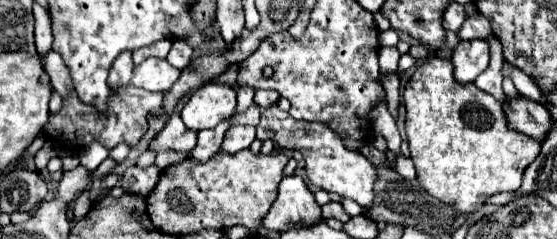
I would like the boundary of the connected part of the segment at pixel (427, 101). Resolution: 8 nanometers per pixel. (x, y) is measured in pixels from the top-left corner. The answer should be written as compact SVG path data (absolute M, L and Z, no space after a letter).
M432 58L418 66L412 80L404 88L406 106L406 134L410 142L410 158L414 162L418 182L430 196L452 206L458 214L476 212L490 196L500 192L514 192L522 184L524 170L536 160L540 144L512 128L508 128L502 104L488 92L478 90L474 84L458 84L452 78L452 62Z

